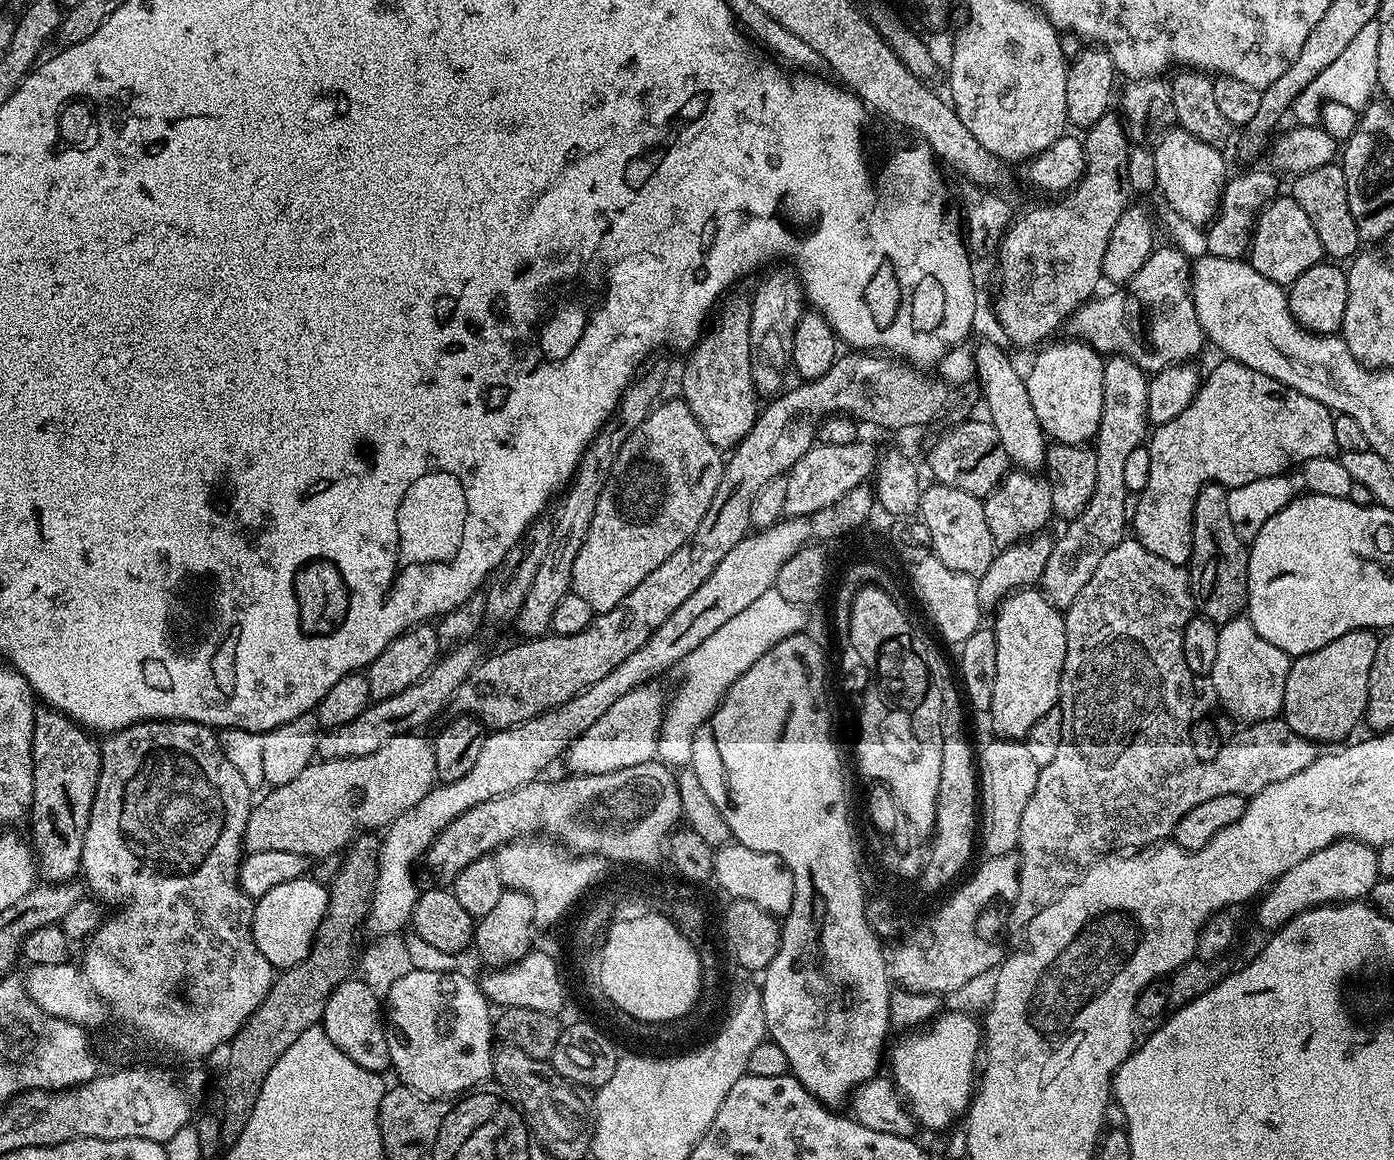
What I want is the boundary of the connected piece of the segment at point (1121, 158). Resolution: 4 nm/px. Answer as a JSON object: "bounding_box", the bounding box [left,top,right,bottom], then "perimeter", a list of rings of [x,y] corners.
{"bounding_box":[996,110,1130,345],"perimeter":[[[1110,110],[1105,116],[1098,118],[1098,122],[1091,124],[1082,136],[1082,143],[1084,145],[1084,176],[1076,183],[1076,187],[1071,189],[1067,194],[1053,199],[1056,200],[1053,204],[1044,204],[1041,208],[1030,209],[1020,221],[1017,219],[1003,233],[1002,239],[1004,241],[1000,244],[1000,285],[996,288],[996,320],[1000,323],[1000,328],[1004,331],[1004,336],[1010,343],[1037,343],[1036,345],[1039,345],[1042,342],[1039,342],[1039,340],[1044,339],[1050,332],[1054,331],[1062,320],[1067,321],[1080,305],[1091,299],[1097,291],[1095,288],[1099,286],[1100,282],[1102,283],[1103,254],[1106,252],[1107,242],[1110,241],[1110,234],[1113,233],[1115,224],[1130,205],[1130,199],[1128,199],[1128,196],[1130,197],[1130,189],[1128,187],[1128,179],[1126,178],[1126,162],[1128,161],[1130,143],[1128,144],[1128,136],[1124,131],[1126,131],[1126,125],[1115,111]]]}

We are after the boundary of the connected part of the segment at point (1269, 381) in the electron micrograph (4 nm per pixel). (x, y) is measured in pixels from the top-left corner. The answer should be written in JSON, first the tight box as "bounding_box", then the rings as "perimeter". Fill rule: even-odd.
{"bounding_box":[1130,358,1338,566],"perimeter":[[[1224,358],[1221,361],[1209,376],[1207,373],[1203,377],[1190,406],[1186,406],[1178,418],[1170,418],[1170,422],[1159,425],[1151,433],[1146,444],[1150,454],[1150,478],[1135,497],[1130,512],[1130,528],[1136,531],[1133,532],[1135,540],[1146,546],[1150,554],[1158,554],[1158,558],[1181,566],[1187,565],[1192,553],[1192,511],[1202,486],[1215,483],[1227,489],[1246,486],[1246,482],[1258,478],[1278,476],[1310,458],[1336,456],[1338,452],[1334,442],[1334,414],[1322,406],[1322,402],[1258,370],[1250,370],[1250,366],[1236,360]]]}

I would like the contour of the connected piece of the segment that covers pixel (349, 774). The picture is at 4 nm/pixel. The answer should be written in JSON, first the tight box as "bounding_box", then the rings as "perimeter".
{"bounding_box":[243,734,438,858],"perimeter":[[[409,734],[406,736],[395,736],[390,738],[390,742],[386,742],[386,746],[378,746],[378,750],[374,754],[362,754],[362,758],[338,758],[337,760],[321,760],[308,764],[306,770],[302,770],[302,774],[298,774],[298,778],[294,778],[285,784],[275,785],[264,797],[257,799],[252,806],[252,813],[248,819],[248,825],[244,831],[243,851],[261,852],[262,850],[287,850],[290,854],[302,854],[309,858],[315,856],[332,856],[343,853],[348,845],[358,836],[375,833],[377,830],[387,829],[402,814],[406,814],[406,810],[410,810],[414,806],[418,806],[418,802],[422,802],[422,798],[426,798],[426,794],[430,794],[430,790],[435,788],[438,781],[436,779],[436,767],[434,766],[434,750],[432,749],[432,740],[429,737],[420,736],[424,734]]]}

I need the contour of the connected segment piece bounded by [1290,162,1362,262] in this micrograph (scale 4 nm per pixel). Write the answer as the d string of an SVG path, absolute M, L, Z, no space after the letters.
M1339 163L1318 166L1318 170L1299 173L1290 188L1290 194L1306 210L1306 218L1314 225L1318 233L1318 242L1322 242L1325 257L1336 262L1348 262L1361 251L1362 241L1358 234L1358 226L1354 226L1354 218L1350 215L1350 202L1346 202L1346 174Z

